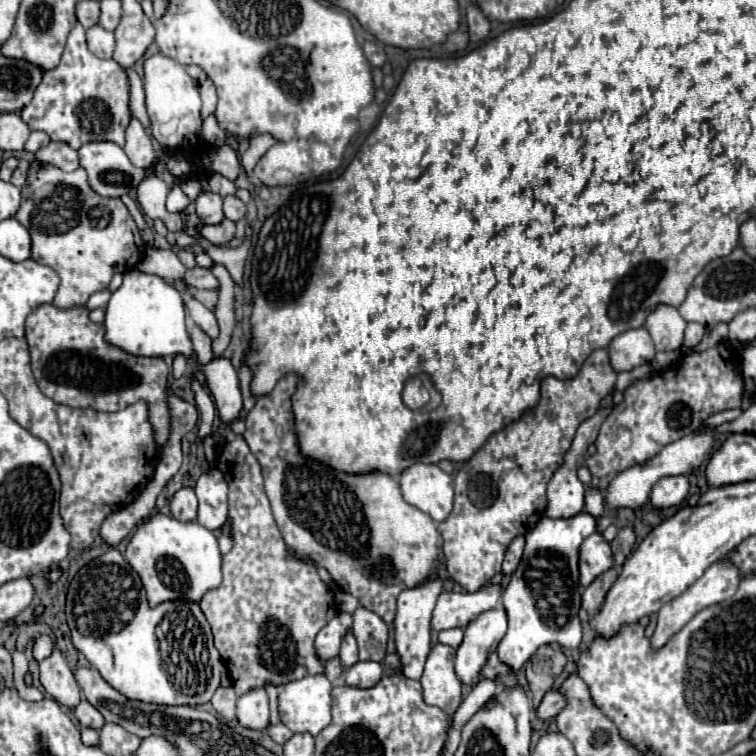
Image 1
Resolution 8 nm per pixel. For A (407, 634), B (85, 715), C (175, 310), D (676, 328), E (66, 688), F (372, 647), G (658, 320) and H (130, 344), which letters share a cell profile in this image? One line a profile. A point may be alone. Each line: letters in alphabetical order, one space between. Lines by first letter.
A
B
C H
D G
E
F

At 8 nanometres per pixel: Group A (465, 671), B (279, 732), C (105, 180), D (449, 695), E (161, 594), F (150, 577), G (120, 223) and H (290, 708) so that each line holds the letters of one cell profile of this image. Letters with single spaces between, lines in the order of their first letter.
A
B
C
D
E F
G
H

